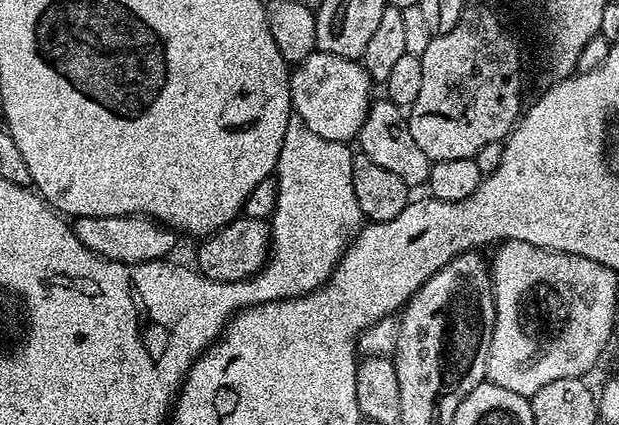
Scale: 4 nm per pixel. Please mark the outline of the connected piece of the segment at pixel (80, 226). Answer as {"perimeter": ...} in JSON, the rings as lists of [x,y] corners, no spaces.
{"perimeter":[[[91,215],[78,217],[72,222],[73,233],[97,257],[102,257],[124,265],[138,265],[144,261],[160,261],[170,256],[169,252],[177,245],[178,234],[168,225],[154,221],[152,217],[134,215],[120,217],[119,215]]]}

